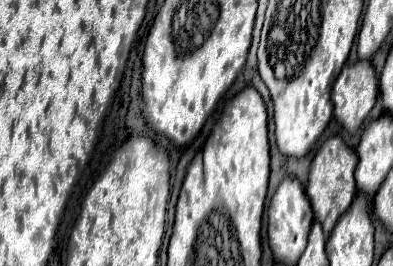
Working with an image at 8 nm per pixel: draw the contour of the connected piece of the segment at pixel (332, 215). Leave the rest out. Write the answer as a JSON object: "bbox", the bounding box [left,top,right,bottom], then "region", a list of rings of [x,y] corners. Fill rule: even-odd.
{"bbox":[306,135,358,235],"region":[[[338,135],[328,137],[320,145],[320,149],[316,151],[316,155],[310,163],[306,193],[308,193],[312,209],[314,209],[314,219],[322,223],[322,229],[326,235],[332,231],[332,227],[338,221],[338,217],[342,215],[342,211],[346,211],[346,207],[350,207],[350,203],[356,195],[356,183],[354,183],[356,163],[358,163],[356,153]]]}

